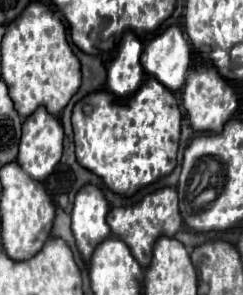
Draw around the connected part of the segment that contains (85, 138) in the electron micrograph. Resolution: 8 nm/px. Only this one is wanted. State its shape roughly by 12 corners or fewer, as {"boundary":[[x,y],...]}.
{"boundary":[[148,76],[90,92],[76,158],[130,196],[174,170],[182,113]]}

